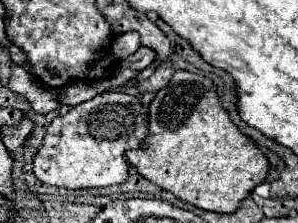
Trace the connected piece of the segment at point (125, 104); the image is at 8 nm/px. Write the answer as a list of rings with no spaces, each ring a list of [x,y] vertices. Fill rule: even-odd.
[[[102,92],[50,122],[44,144],[34,156],[34,174],[44,184],[68,190],[120,184],[128,178],[124,152],[140,148],[146,132],[146,114],[138,98],[124,92]]]

